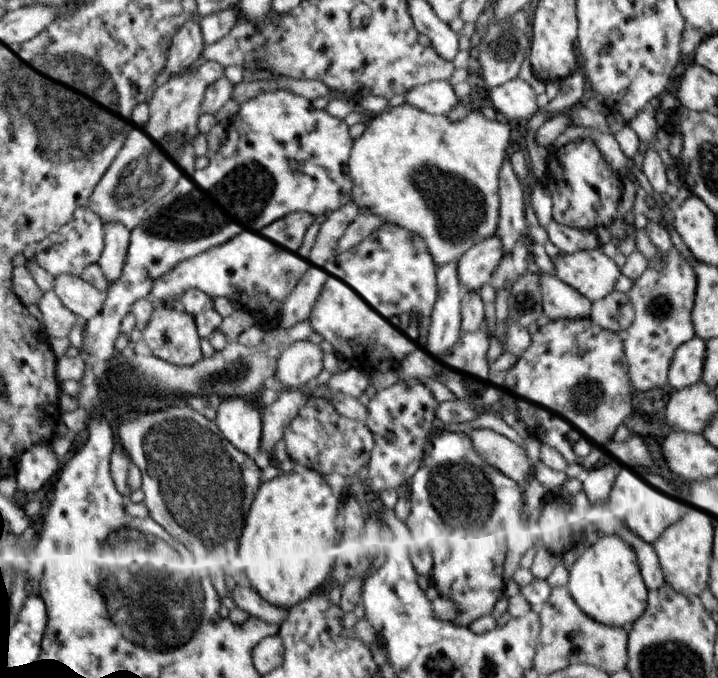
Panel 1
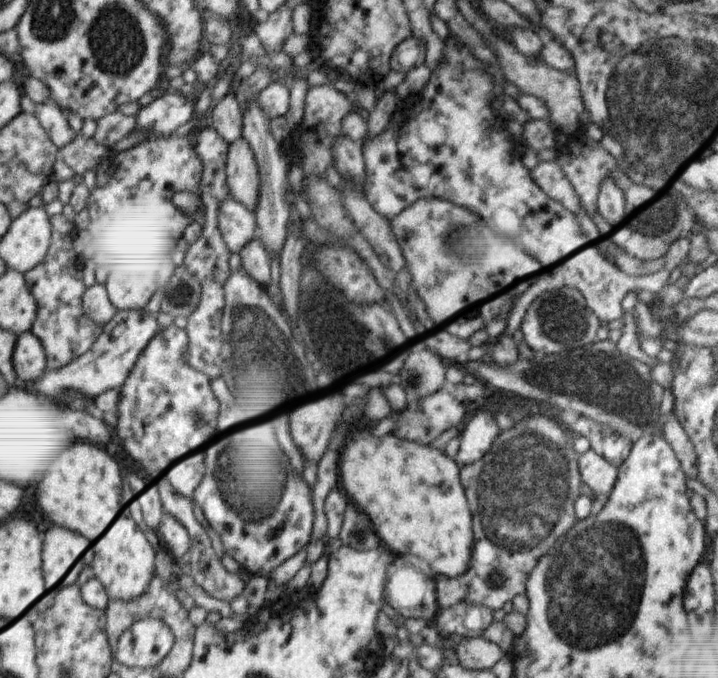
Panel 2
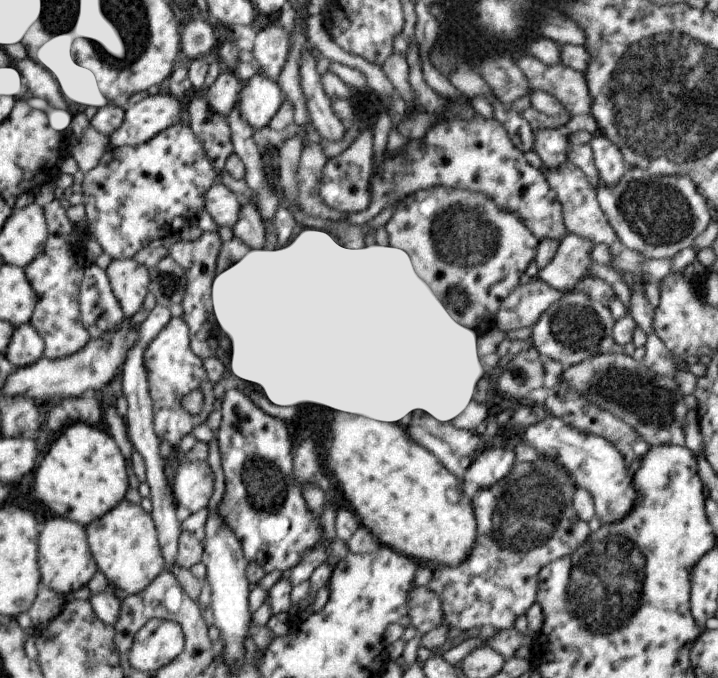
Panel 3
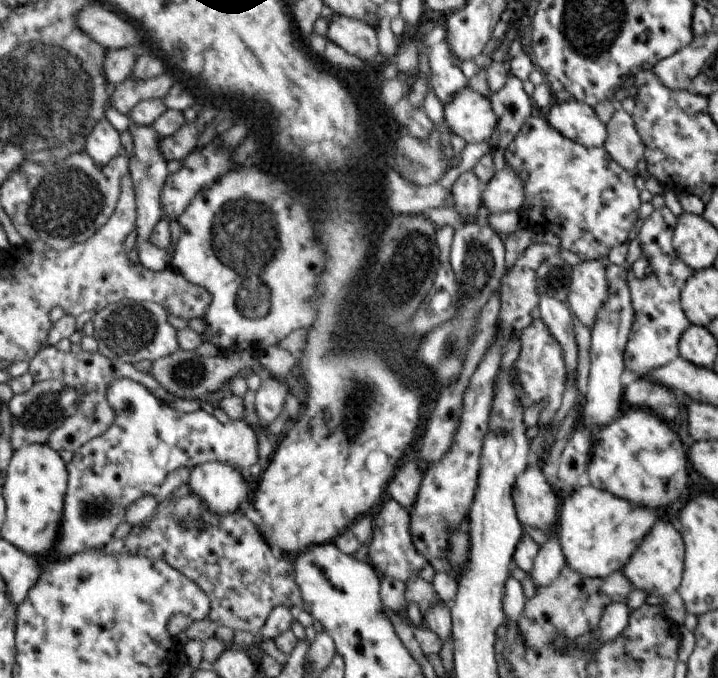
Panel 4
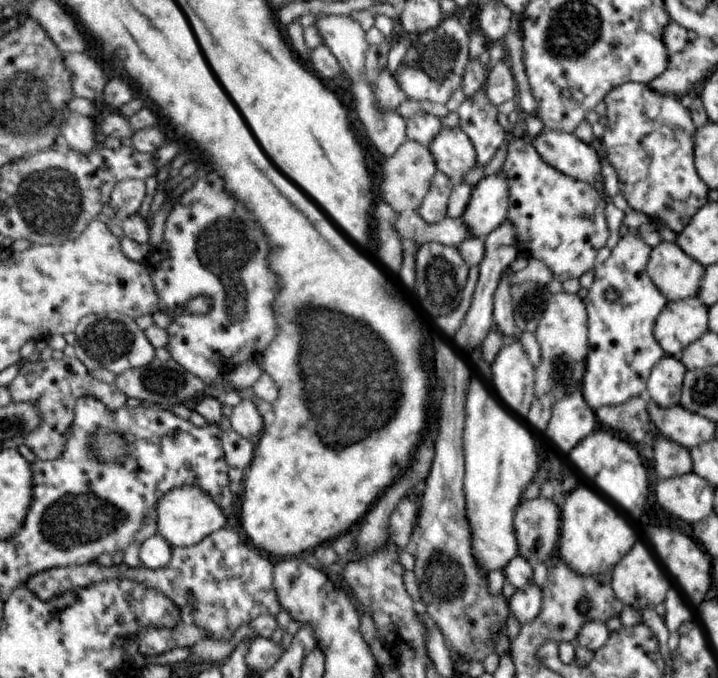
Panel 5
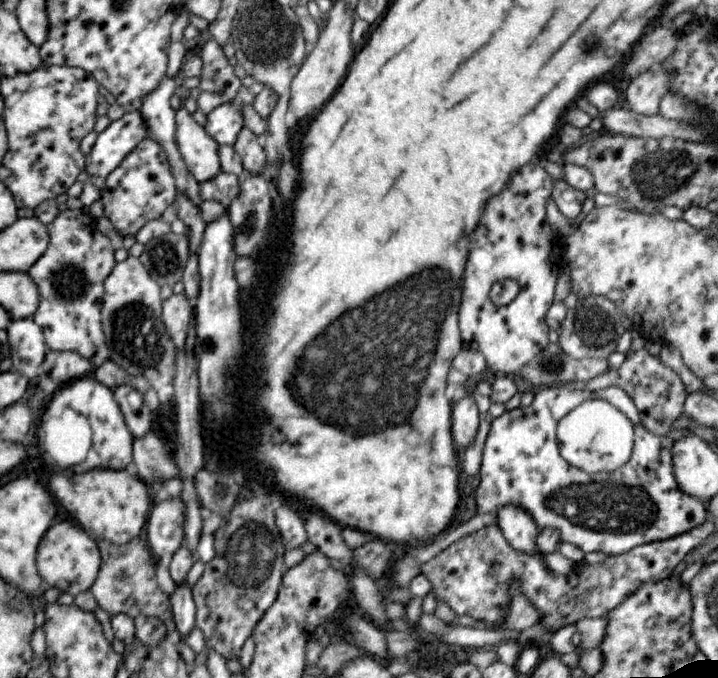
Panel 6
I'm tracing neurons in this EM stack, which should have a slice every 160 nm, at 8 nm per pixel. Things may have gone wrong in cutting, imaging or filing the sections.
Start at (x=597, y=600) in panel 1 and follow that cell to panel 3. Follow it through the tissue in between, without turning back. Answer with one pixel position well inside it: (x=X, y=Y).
(x=124, y=544)

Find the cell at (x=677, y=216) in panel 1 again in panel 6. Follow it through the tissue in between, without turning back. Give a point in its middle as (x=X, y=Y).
(x=17, y=248)

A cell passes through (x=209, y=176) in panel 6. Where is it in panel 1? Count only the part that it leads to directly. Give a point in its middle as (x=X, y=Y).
(x=476, y=267)

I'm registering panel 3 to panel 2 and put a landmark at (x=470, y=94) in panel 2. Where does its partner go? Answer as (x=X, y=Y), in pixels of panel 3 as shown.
(x=466, y=88)

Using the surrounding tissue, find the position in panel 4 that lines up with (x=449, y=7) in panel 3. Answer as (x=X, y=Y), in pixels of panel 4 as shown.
(x=268, y=7)

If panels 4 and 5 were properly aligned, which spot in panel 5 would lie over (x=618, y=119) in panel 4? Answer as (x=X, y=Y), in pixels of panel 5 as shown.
(x=599, y=144)

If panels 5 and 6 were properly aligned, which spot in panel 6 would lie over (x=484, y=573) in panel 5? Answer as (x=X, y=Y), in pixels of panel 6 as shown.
(x=214, y=554)

